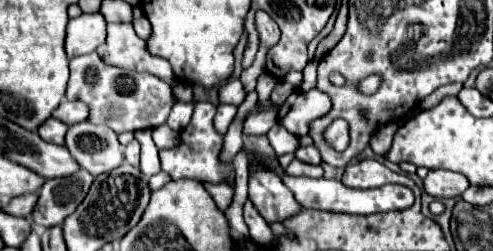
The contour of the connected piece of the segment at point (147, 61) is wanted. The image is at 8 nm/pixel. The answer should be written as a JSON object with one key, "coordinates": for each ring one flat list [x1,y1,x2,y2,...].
{"coordinates":[[132,22,108,24,108,38,102,46,96,48,96,52,108,64,136,72,150,72,154,76,160,76,162,80,168,80,168,84,176,82,170,62,148,52,146,40,138,38]]}

